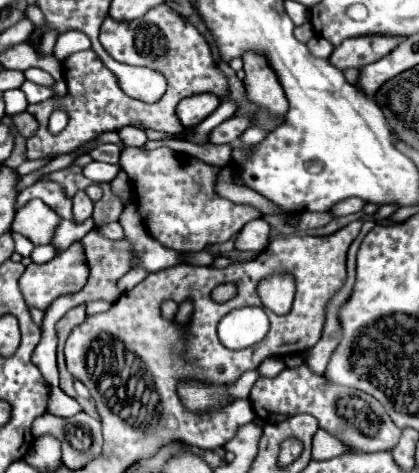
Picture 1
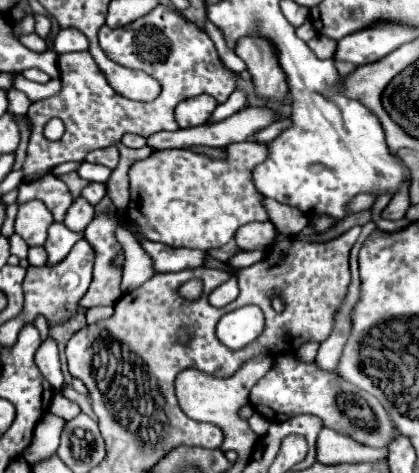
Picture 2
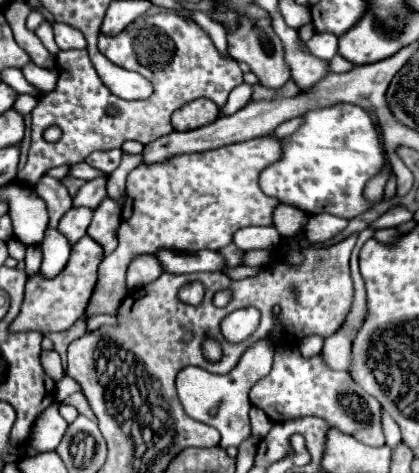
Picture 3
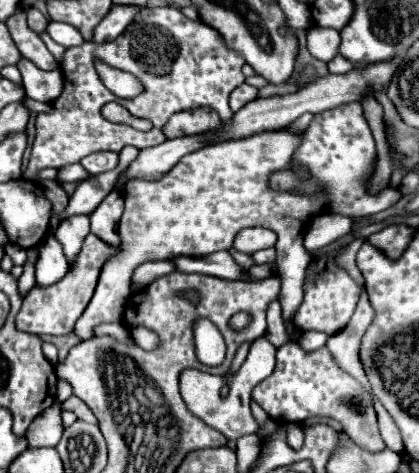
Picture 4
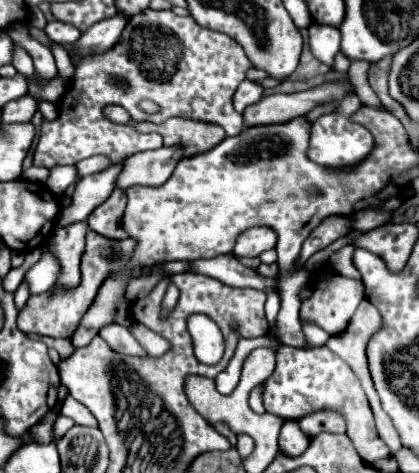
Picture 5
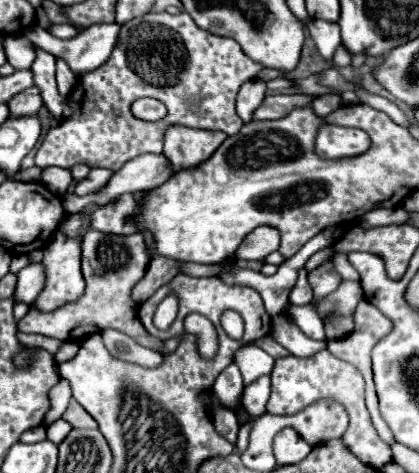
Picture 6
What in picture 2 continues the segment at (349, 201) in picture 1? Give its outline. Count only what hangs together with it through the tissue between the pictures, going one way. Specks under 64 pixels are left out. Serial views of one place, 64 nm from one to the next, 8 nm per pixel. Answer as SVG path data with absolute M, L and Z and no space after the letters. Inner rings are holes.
M358 194L358 196L350 202L348 210L350 210L350 212L370 210L370 208L372 208L372 204L374 204L374 200L376 200L376 196L374 196L374 194Z

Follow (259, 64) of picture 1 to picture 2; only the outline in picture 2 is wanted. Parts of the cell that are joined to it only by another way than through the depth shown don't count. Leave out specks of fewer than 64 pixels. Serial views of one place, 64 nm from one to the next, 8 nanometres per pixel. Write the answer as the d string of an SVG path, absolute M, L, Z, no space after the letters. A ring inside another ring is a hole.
M244 36L238 40L234 54L246 62L260 96L284 100L284 96L288 94L288 82L284 70L280 68L280 62L276 60L276 48L272 48L268 40Z

